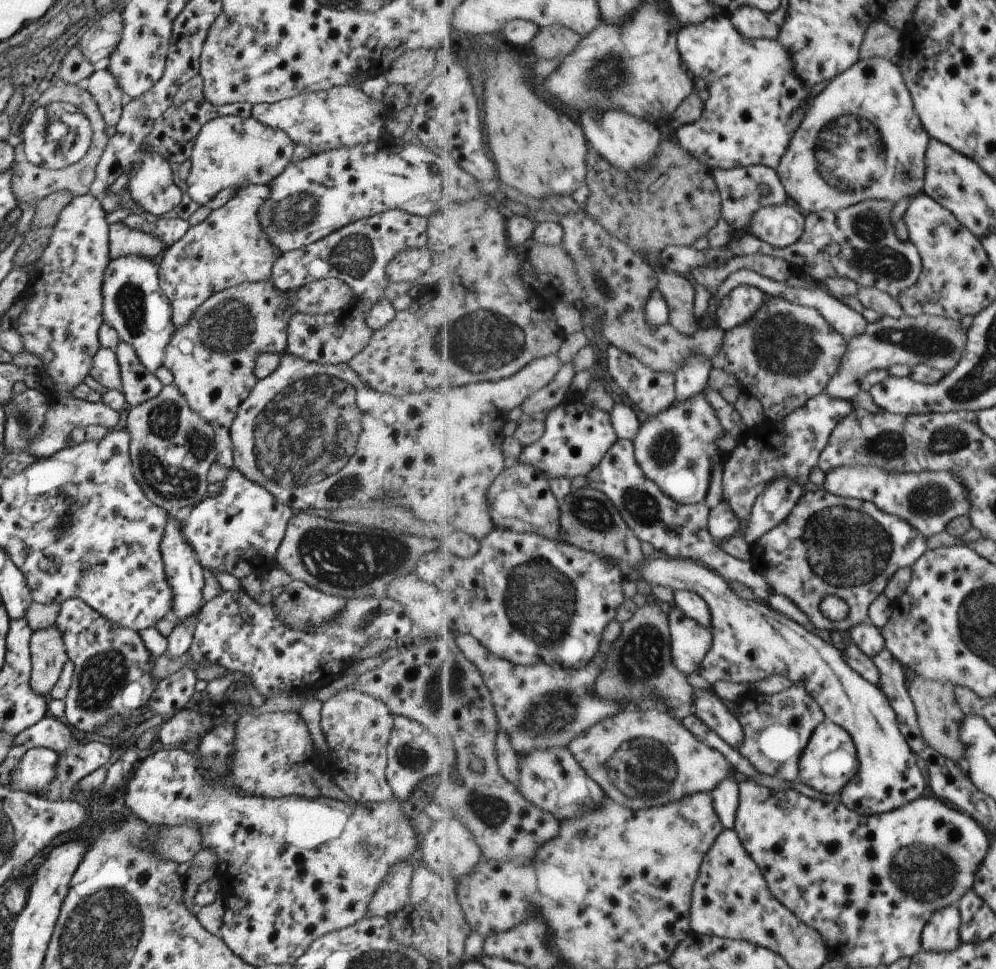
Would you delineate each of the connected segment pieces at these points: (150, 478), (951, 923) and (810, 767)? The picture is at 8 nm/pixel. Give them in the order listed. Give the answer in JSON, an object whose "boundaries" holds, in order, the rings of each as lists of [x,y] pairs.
{"boundaries":[[[[173,383],[163,385],[153,398],[128,408],[125,422],[132,475],[149,502],[175,514],[175,510],[203,499],[206,474],[216,460],[214,428],[188,407]]],[[[949,905],[938,910],[924,928],[922,934],[923,951],[945,952],[960,947],[962,914],[959,906]]],[[[827,718],[813,733],[800,760],[800,780],[824,795],[841,794],[860,772],[860,758],[852,734]]]]}

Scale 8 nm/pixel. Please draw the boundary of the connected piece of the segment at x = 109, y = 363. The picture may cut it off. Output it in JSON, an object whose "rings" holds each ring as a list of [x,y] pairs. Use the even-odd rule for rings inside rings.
{"rings":[[[99,347],[93,355],[88,374],[101,386],[111,390],[122,390],[120,370],[114,351]]]}

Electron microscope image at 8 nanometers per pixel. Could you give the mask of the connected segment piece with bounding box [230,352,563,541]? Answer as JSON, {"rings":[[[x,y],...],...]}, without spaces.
{"rings":[[[283,352],[283,354],[280,354],[279,366],[265,378],[256,379],[256,383],[249,391],[248,397],[238,406],[235,418],[230,424],[232,467],[247,480],[262,486],[278,501],[286,504],[294,513],[307,510],[307,508],[337,511],[338,508],[359,507],[370,504],[373,499],[388,499],[391,497],[394,503],[398,505],[407,504],[402,508],[407,508],[409,517],[415,516],[415,518],[426,523],[451,523],[457,528],[461,528],[461,531],[469,533],[471,536],[477,536],[481,541],[488,537],[496,527],[491,516],[491,507],[488,505],[487,494],[489,487],[500,476],[501,470],[505,470],[507,467],[506,456],[503,454],[503,440],[506,439],[505,434],[503,434],[503,424],[508,420],[507,413],[511,412],[513,408],[517,408],[517,406],[521,407],[534,392],[551,384],[562,366],[563,364],[557,355],[542,356],[531,361],[517,374],[498,381],[479,381],[459,387],[425,389],[420,393],[409,393],[402,397],[394,397],[387,393],[377,393],[365,387],[347,363],[321,365]]]}

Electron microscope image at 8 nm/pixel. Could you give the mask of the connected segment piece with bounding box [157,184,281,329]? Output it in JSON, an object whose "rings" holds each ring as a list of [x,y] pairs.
{"rings":[[[268,185],[240,186],[229,200],[212,210],[201,222],[161,252],[158,283],[168,300],[175,329],[188,321],[194,310],[213,293],[241,283],[261,282],[270,278],[273,261],[281,254],[260,230],[257,209],[268,198]]]}

